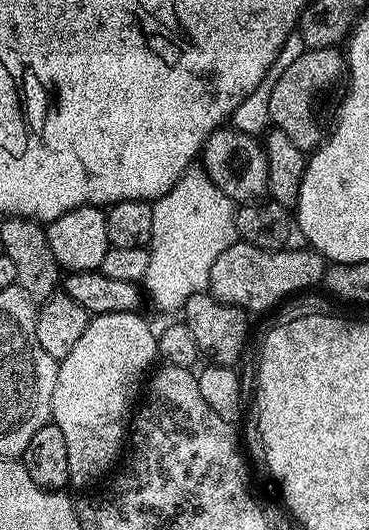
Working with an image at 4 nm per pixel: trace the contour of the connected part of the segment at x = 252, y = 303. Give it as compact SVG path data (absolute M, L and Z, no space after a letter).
M232 243L211 265L208 294L221 303L240 307L246 313L265 311L276 305L280 299L305 291L322 282L327 260L324 255L312 249L300 251L264 251L250 243Z

